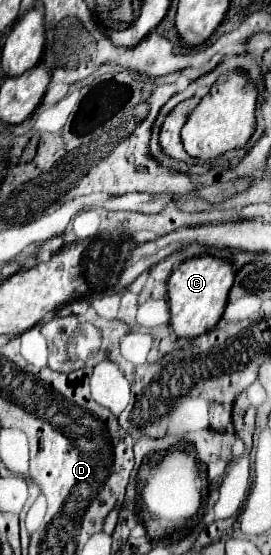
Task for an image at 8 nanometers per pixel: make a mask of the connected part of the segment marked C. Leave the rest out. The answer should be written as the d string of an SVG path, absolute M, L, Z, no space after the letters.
M197 256L191 260L185 260L169 278L167 284L167 302L171 310L171 330L179 338L195 338L219 322L223 316L223 310L227 306L227 296L233 286L233 266L221 258L213 256Z

